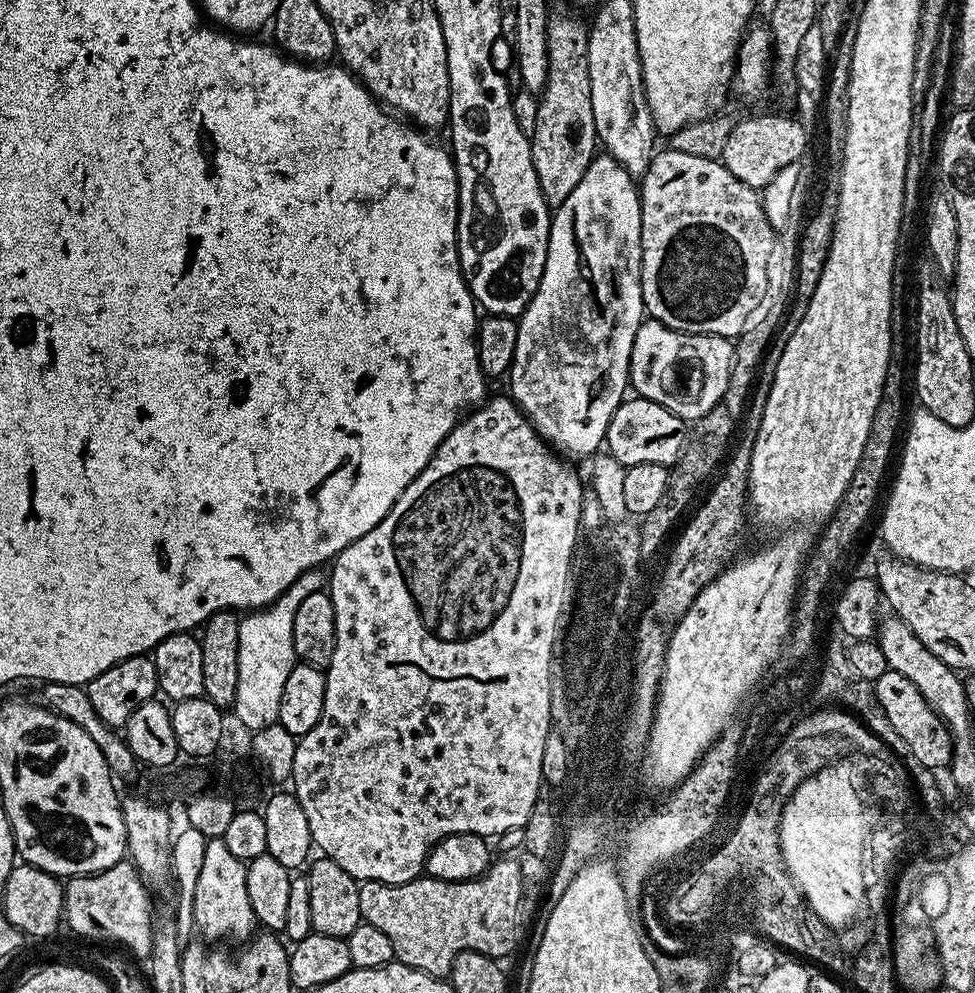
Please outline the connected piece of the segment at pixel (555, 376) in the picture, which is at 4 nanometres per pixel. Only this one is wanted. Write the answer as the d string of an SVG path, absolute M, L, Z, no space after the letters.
M597 154L592 157L586 174L582 174L582 182L578 182L578 186L574 186L570 198L566 198L566 202L562 202L562 206L552 212L552 225L550 226L548 253L546 254L546 266L542 274L542 282L538 282L538 290L534 294L534 298L530 298L526 310L518 317L518 346L514 346L512 367L508 369L506 377L506 383L512 387L511 399L515 400L517 408L536 427L536 433L548 441L557 453L563 454L565 457L573 458L572 456L588 455L591 457L597 451L595 448L599 444L601 447L605 443L610 418L614 414L614 410L625 399L626 393L624 391L629 391L628 367L634 346L634 334L638 334L638 326L643 324L646 319L646 309L642 298L642 282L640 281L641 262L642 218L640 217L640 194L637 181L632 179L623 165L616 161L612 155Z

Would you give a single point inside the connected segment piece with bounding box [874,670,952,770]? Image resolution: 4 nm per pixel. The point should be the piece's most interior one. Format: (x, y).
(923, 730)

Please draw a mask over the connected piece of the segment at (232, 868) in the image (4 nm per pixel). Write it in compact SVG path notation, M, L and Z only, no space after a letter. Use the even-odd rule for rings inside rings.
M212 838L207 841L193 902L194 928L205 936L201 936L205 941L220 942L216 940L228 940L233 936L239 942L244 942L257 931L256 915L254 910L250 910L250 898L246 898L247 869L245 861L230 854L224 839Z

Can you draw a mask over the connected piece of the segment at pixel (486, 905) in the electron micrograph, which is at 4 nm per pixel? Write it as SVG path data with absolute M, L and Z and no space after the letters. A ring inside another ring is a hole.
M500 860L489 863L488 869L473 880L446 882L435 880L427 874L405 884L383 884L366 880L360 884L358 902L363 923L378 926L387 934L394 946L396 960L414 970L422 970L431 976L447 977L452 971L454 958L462 952L477 952L483 956L501 958L516 948L516 907L520 904L520 891L524 888L524 876L516 860Z

